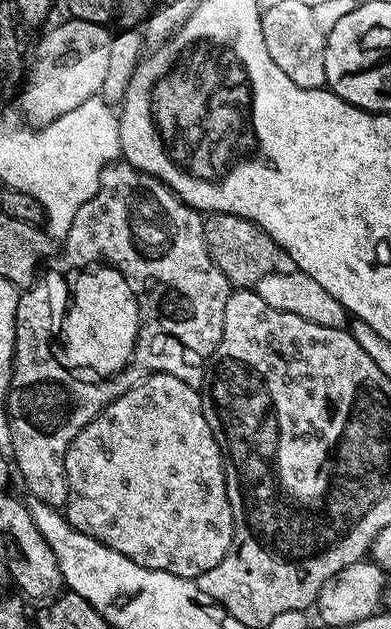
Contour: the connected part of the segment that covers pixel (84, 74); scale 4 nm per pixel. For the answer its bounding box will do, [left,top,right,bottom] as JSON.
[21,19,113,122]

